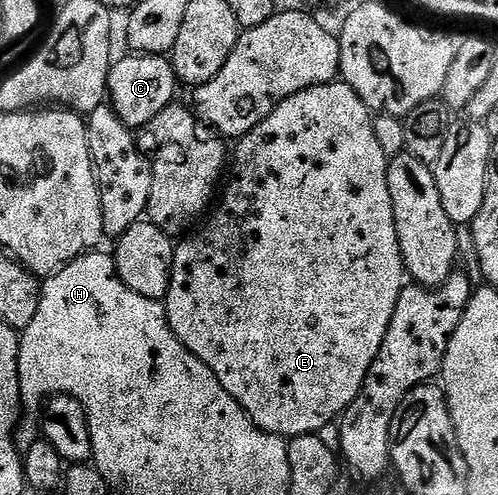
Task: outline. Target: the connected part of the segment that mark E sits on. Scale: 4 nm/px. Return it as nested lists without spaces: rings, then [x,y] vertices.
[[[339,79],[280,101],[261,124],[238,138],[236,145],[239,146],[235,149],[235,162],[229,165],[229,173],[235,178],[227,186],[222,186],[219,206],[218,201],[214,206],[215,214],[213,209],[206,218],[208,221],[204,229],[196,228],[187,235],[192,237],[184,236],[184,241],[180,240],[176,244],[171,282],[165,298],[167,318],[177,339],[181,339],[181,343],[185,343],[185,347],[193,351],[193,355],[197,355],[197,359],[201,359],[201,363],[213,371],[213,375],[217,375],[217,383],[221,383],[221,387],[225,387],[225,391],[237,399],[237,403],[249,415],[249,419],[253,419],[258,429],[284,439],[300,437],[306,433],[318,434],[323,431],[319,429],[325,428],[330,421],[338,422],[353,399],[357,399],[365,383],[365,375],[369,375],[369,367],[373,367],[381,351],[381,343],[385,343],[397,299],[405,287],[405,270],[397,239],[393,199],[389,199],[389,158],[377,143],[371,110],[357,95],[357,91],[353,91],[353,87],[343,84]]]

